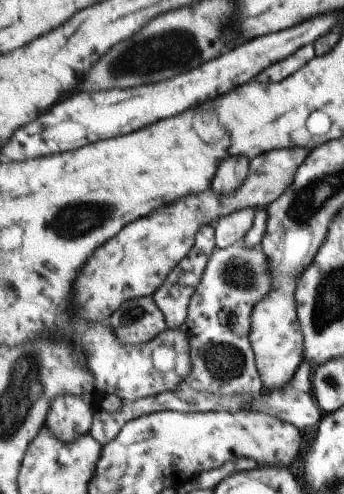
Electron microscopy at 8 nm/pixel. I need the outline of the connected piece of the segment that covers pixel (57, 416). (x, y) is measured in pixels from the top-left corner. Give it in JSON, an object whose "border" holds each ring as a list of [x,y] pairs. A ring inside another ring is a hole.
{"border":[[[65,395],[52,402],[46,426],[64,443],[89,435],[94,424],[95,407],[79,395]]]}

